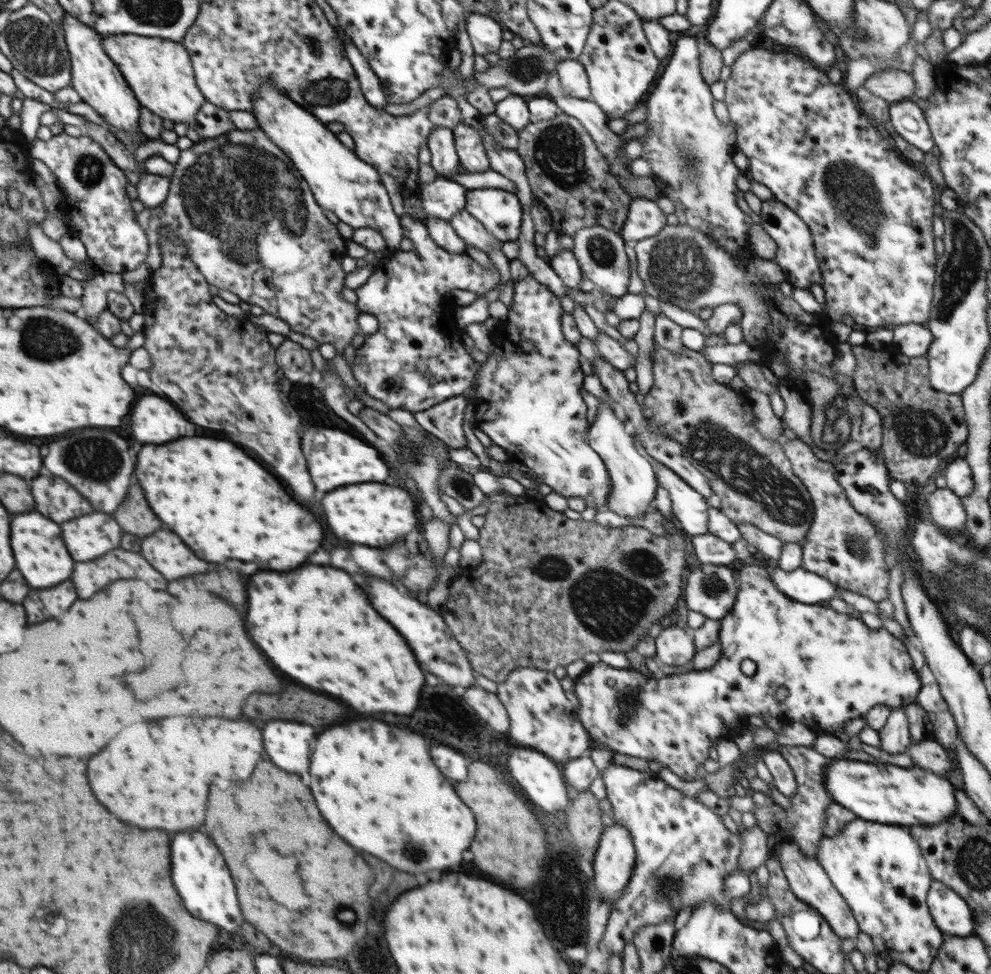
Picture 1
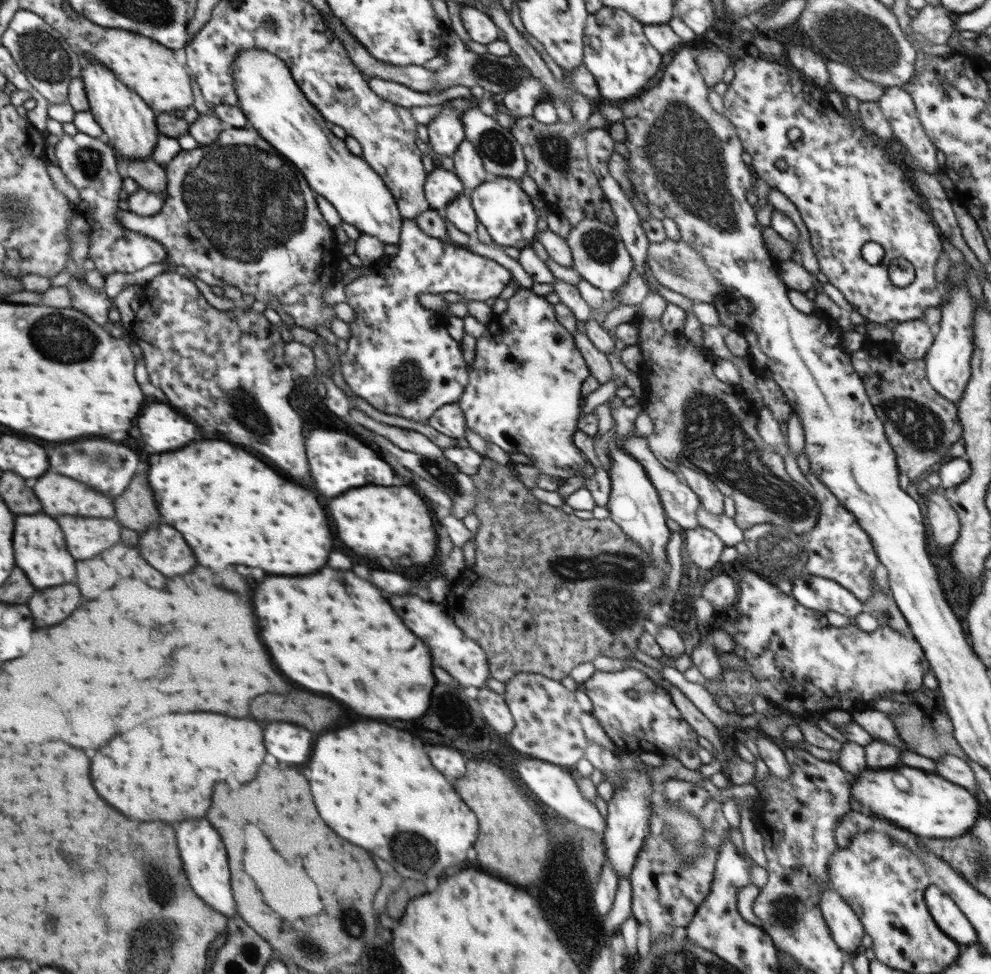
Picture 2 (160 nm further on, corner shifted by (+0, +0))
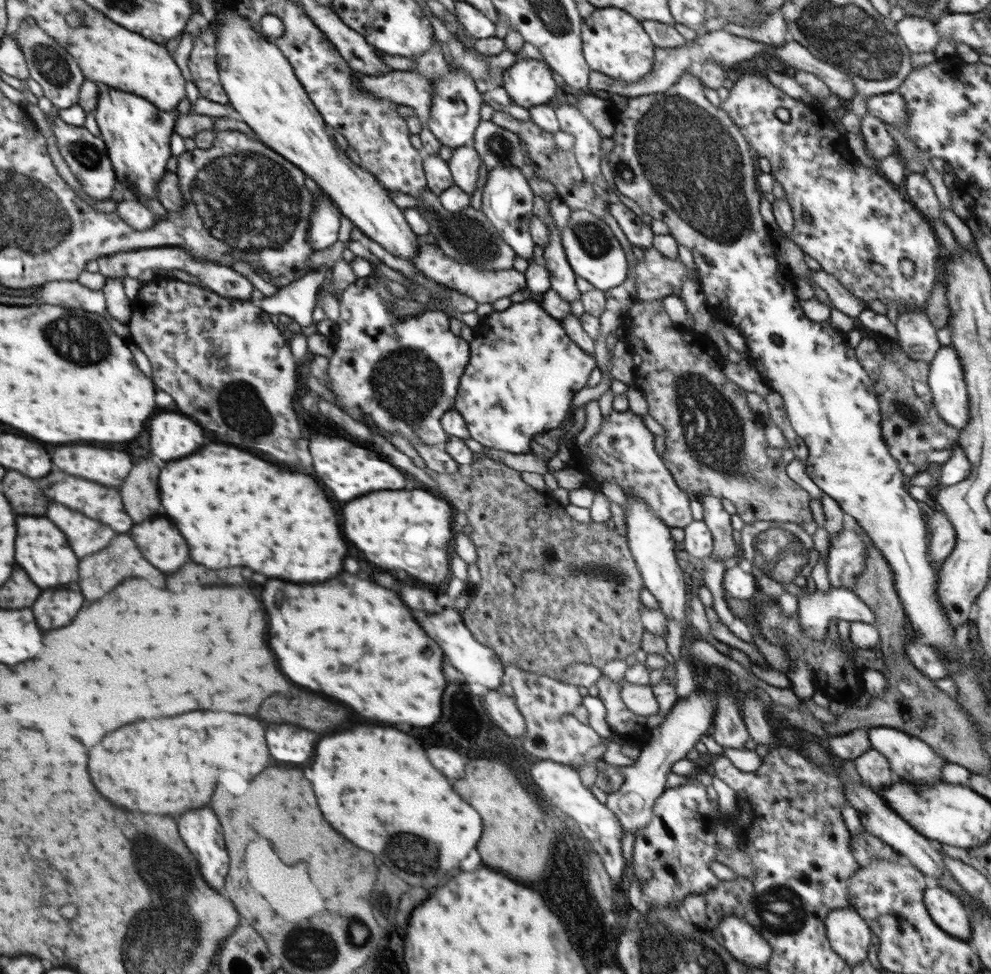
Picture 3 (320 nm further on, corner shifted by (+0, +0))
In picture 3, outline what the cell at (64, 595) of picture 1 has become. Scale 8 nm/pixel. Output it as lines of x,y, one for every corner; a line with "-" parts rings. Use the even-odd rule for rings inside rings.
68,584
64,588
48,588
34,602
32,610
38,618
38,626
44,630
68,626
76,612
82,608
84,596
78,584

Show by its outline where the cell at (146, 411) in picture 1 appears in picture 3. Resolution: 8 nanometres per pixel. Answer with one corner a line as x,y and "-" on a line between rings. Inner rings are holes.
158,414
150,420
148,430
152,452
162,460
178,460
204,446
202,428
180,414

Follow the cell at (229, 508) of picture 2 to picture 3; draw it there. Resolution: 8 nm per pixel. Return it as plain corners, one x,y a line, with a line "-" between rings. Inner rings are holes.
210,444
204,446
202,450
194,452
188,458
182,460
172,460
168,462
162,472
160,472
160,498
162,498
162,506
166,508
166,516
176,524
176,528
180,528
182,536
186,538
188,546
190,546
190,556
196,564
202,564
206,568
228,568
228,566
246,566
252,568
254,572
262,572
264,576
270,578
278,578
278,580
288,580
288,582
324,582
334,578
338,572
342,572
342,562
346,558
346,542
340,536
340,526
338,526
338,516
336,510
332,508
330,500
326,498
326,494
322,492
322,488
306,474
302,472
292,472
292,470
284,470
280,466
274,466
270,462
264,462
252,454
246,454
238,448
230,448
230,446
220,446
220,444

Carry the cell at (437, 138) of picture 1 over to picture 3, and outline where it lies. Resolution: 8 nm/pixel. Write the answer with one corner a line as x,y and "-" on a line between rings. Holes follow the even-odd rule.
435,38
431,47
418,56
411,57
416,63
415,72
426,78
433,78
433,86
428,124
432,134
442,146
460,148
472,143
476,127
480,120
480,106
484,102
482,93
476,89
475,80
466,71
451,69
441,47
441,42

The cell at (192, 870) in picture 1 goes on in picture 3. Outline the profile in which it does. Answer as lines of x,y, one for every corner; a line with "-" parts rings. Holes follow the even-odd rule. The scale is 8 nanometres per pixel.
200,808
200,810
190,810
178,818
178,830
184,844
190,848
190,852
195,856
199,870
204,880
214,888
214,890
226,896
224,890
224,878
228,874
228,852
224,848
224,836
222,836
222,826
214,814
212,808

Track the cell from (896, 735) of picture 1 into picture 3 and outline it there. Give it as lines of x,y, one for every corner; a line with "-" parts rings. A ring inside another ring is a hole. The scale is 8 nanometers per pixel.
873,747
854,760
854,767
864,784
875,791
890,788
899,781
898,775
890,769
888,759

